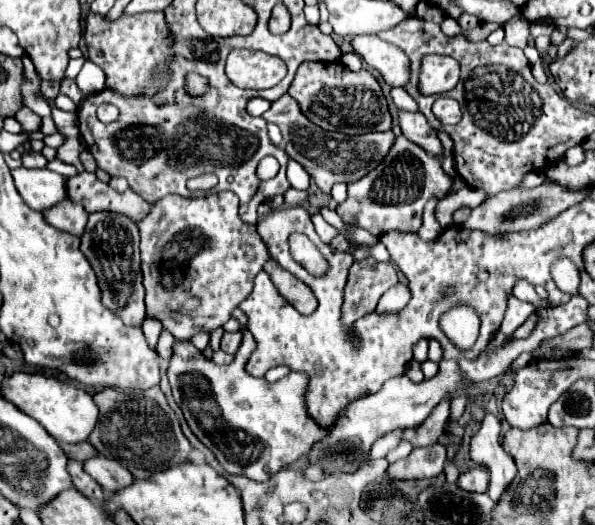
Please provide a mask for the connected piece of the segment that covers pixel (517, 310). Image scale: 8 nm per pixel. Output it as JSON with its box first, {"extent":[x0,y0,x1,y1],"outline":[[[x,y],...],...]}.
{"extent":[500,296,536,338],"outline":[[[508,296],[508,308],[506,308],[506,314],[504,314],[504,322],[500,326],[500,330],[510,338],[512,332],[524,324],[524,320],[536,312],[536,308],[530,304],[530,302],[522,302],[518,300],[516,296]]]}

